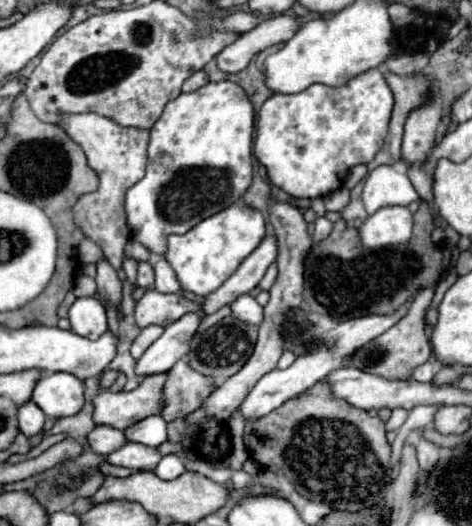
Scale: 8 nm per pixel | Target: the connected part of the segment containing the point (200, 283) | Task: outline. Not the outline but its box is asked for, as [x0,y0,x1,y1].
[165,202,263,296]

